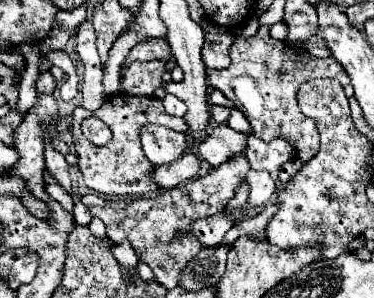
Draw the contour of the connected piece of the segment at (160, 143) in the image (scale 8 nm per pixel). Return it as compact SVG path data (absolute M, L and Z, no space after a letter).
M146 124L142 128L140 140L146 158L156 166L172 164L188 148L188 136L184 132L174 132L166 126L156 126L156 124Z

